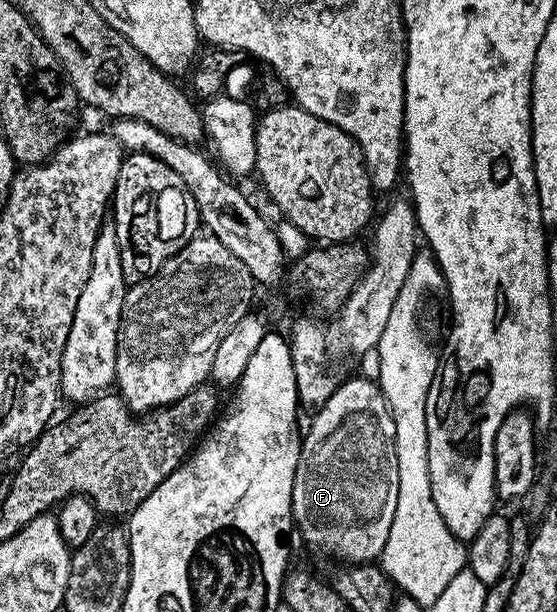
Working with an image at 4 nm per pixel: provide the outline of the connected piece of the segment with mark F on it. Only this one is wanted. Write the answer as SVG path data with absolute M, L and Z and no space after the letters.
M350 378L346 383L335 385L330 398L317 407L314 423L310 426L310 431L305 431L301 439L302 451L300 460L296 464L296 480L292 484L292 512L296 523L297 533L302 533L302 538L314 550L319 550L322 554L331 554L334 558L339 558L342 564L373 563L379 557L388 544L388 532L392 532L392 520L396 516L396 500L400 492L400 468L398 467L399 451L396 448L396 424L393 416L390 415L390 406L382 395L382 388L377 381L366 378Z

